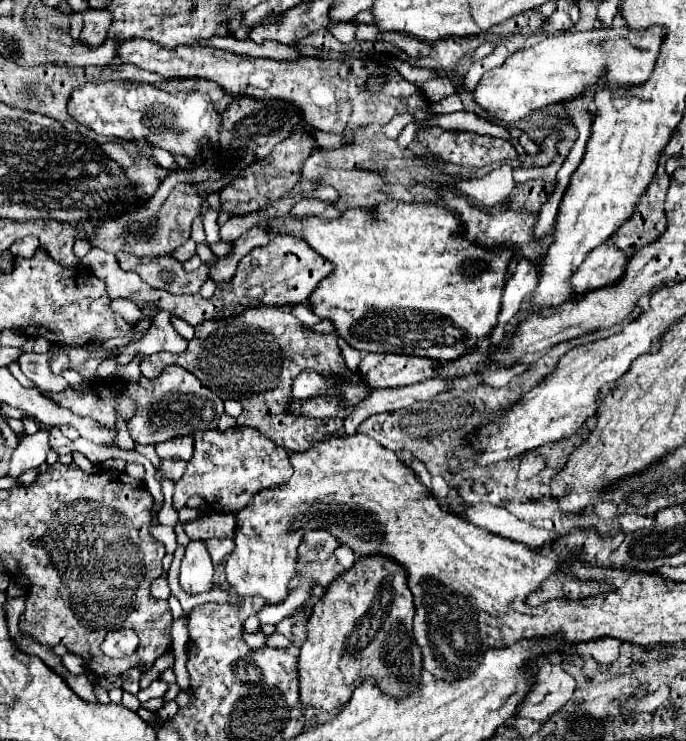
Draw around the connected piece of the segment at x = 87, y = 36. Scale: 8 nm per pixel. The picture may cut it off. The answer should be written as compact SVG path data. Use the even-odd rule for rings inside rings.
M87 10L83 14L83 32L81 38L85 40L85 44L101 44L107 36L107 30L113 22L113 14L105 10Z

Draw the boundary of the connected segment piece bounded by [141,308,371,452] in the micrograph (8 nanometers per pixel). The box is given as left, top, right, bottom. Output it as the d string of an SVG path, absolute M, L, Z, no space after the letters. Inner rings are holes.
M247 308L245 312L241 312L241 316L233 316L229 320L205 320L195 326L195 336L193 340L189 340L185 352L159 352L153 356L145 356L141 360L141 374L147 378L155 378L169 364L183 366L185 370L193 372L209 390L217 392L221 400L239 400L243 412L237 418L237 426L259 428L265 436L283 446L287 452L303 452L313 448L313 444L317 444L319 440L327 440L339 428L343 428L345 416L371 394L365 378L345 366L335 334L315 334L303 328L299 320L291 316L291 312L283 312L283 308L273 308L271 324L267 314L259 316L259 308ZM303 370L341 376L343 384L335 390L325 392L325 396L337 396L345 404L333 420L317 420L303 414L295 416L291 412L291 404L295 402L291 394L293 378Z

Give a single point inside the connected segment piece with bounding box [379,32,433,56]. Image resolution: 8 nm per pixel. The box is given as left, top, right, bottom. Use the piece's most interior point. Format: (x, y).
(413, 47)

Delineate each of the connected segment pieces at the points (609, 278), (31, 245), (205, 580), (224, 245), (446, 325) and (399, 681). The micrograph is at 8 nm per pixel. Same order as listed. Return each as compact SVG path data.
M607 242L601 248L593 250L573 274L573 292L585 294L605 286L613 286L625 274L627 256L621 248Z
M29 236L29 238L25 238L25 240L17 240L17 242L9 248L9 252L11 252L13 256L33 256L33 252L35 252L37 246L39 246L39 240L37 240L35 236Z
M191 540L185 546L185 556L179 572L181 588L189 594L211 592L213 584L213 564L207 552L207 544L203 540Z
M219 240L219 242L215 242L215 244L209 244L209 248L213 250L213 254L215 254L217 260L223 260L223 258L227 258L227 256L231 254L231 250L233 250L233 242Z
M387 200L373 210L347 210L335 220L321 216L305 220L275 218L269 226L273 234L293 234L303 238L315 252L335 264L333 274L317 286L313 296L309 296L309 302L313 312L331 320L337 334L357 350L417 354L451 362L479 350L497 326L505 274L513 260L513 250L467 242L457 212L445 206Z
M361 556L351 570L343 572L341 576L337 576L331 586L327 588L325 596L319 598L313 606L311 618L309 618L309 626L307 626L307 640L301 646L299 652L299 696L301 696L301 704L305 708L317 708L317 710L325 710L331 712L335 708L341 708L349 702L349 694L353 694L353 690L365 682L367 678L375 678L377 686L381 688L381 692L385 694L409 694L409 690L417 688L421 684L421 650L417 648L417 644L413 644L413 596L405 584L405 572L401 572L401 568L397 568L397 564L393 564L393 560L385 560L383 556Z

